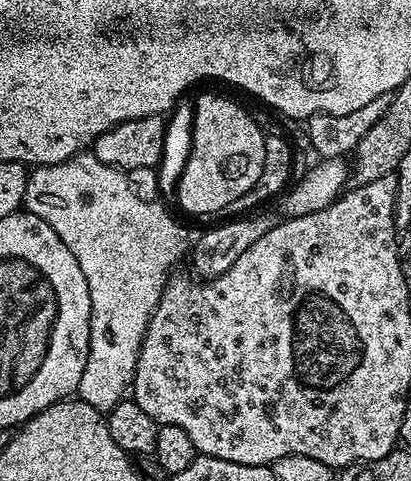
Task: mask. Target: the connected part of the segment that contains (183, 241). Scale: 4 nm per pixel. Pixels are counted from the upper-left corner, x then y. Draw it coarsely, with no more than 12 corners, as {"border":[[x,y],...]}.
{"border":[[94,152],[23,197],[77,256],[91,335],[78,401],[109,411],[189,250],[162,201]]}

